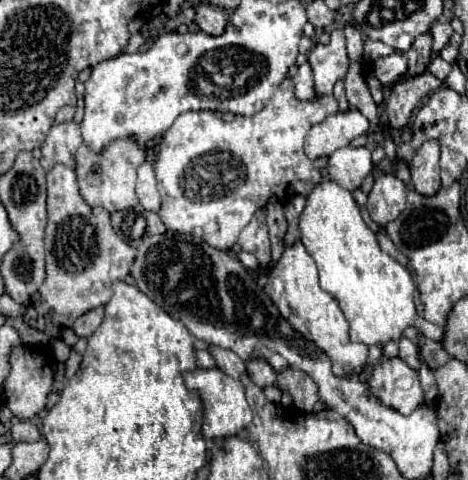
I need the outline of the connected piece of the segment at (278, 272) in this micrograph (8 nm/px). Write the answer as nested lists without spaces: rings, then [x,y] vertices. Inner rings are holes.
[[[296,241],[294,245],[288,245],[278,259],[278,263],[270,269],[266,277],[264,291],[272,299],[272,303],[278,307],[280,315],[298,331],[304,339],[312,341],[320,351],[324,351],[332,361],[332,371],[336,377],[344,377],[346,373],[360,371],[368,347],[362,343],[352,343],[348,337],[348,321],[344,319],[344,313],[334,299],[334,295],[326,293],[318,285],[318,271],[314,259],[308,255],[304,245]]]

